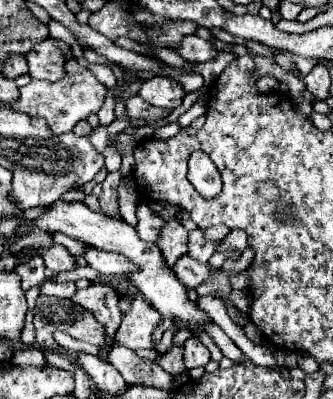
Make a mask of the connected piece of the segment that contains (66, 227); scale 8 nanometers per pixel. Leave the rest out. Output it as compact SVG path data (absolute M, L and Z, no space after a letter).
M54 202L40 218L34 220L34 224L44 230L44 232L62 232L78 242L90 244L94 248L102 248L104 252L114 252L114 254L122 254L126 256L132 264L138 266L136 272L126 274L126 280L148 300L152 302L152 306L166 318L180 318L188 330L192 334L202 334L204 332L204 324L212 324L212 318L208 316L208 312L204 312L196 302L192 302L188 298L188 290L184 284L180 284L180 280L176 280L176 276L172 276L170 266L166 264L160 248L154 242L144 242L136 236L134 226L122 222L122 220L114 220L108 218L100 212L92 212L88 206L84 206L82 202Z

